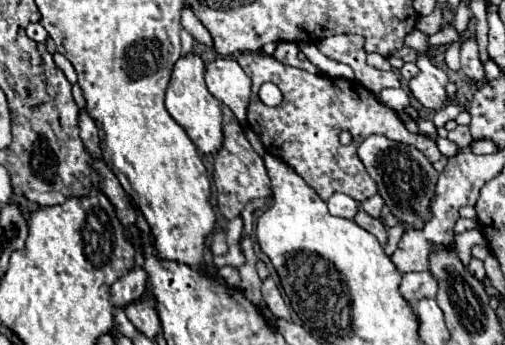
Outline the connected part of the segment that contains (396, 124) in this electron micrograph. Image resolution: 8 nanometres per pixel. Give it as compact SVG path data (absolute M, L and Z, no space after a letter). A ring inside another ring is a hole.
M240 53L236 61L252 79L252 97L248 105L248 123L252 131L262 139L270 155L282 159L288 167L292 167L324 201L336 191L350 195L358 203L376 195L378 185L368 175L356 153L358 145L368 135L376 133L390 137L392 141L412 145L426 153L432 163L440 159L440 151L434 147L434 143L430 143L430 139L424 135L412 135L400 121L398 113L382 105L374 93L358 81L312 75L302 69L282 65L274 57L256 53ZM266 81L276 83L284 95L278 107L268 107L258 97L258 89ZM342 131L348 131L352 135L352 143L346 147L338 141Z

